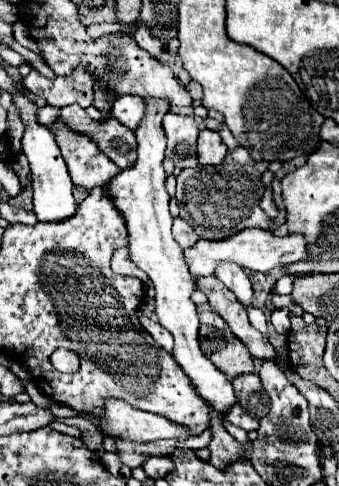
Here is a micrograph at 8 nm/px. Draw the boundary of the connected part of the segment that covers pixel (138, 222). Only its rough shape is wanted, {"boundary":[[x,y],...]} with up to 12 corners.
{"boundary":[[163,99],[135,129],[137,161],[105,191],[159,323],[199,395],[225,413],[231,381],[201,355],[195,277],[171,235]]}

